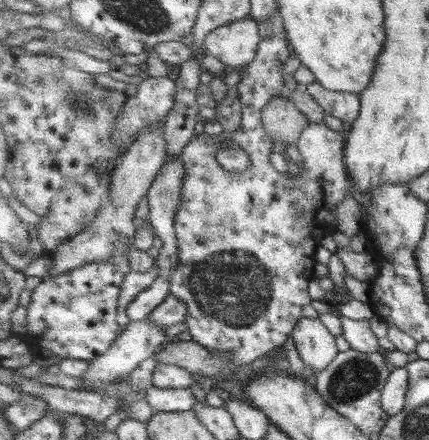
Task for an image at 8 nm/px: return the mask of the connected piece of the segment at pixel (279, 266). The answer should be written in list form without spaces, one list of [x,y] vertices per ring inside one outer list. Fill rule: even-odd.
[[[274,35],[265,37],[264,40],[260,42],[260,48],[256,56],[256,60],[246,65],[243,69],[242,79],[237,84],[238,91],[242,102],[242,125],[239,130],[235,132],[225,132],[223,131],[219,135],[209,135],[200,134],[194,135],[190,144],[183,150],[183,161],[185,161],[185,178],[183,178],[183,194],[181,194],[181,206],[179,206],[179,212],[175,217],[175,228],[176,237],[179,241],[179,266],[177,266],[177,272],[171,276],[171,292],[176,296],[177,299],[183,301],[188,308],[188,317],[185,322],[187,324],[189,334],[193,340],[197,341],[199,344],[205,346],[212,352],[232,352],[232,370],[241,372],[241,378],[239,382],[247,380],[249,376],[255,376],[257,372],[260,372],[261,368],[267,368],[269,361],[261,362],[261,357],[270,354],[272,350],[283,346],[292,334],[293,330],[296,329],[297,321],[303,316],[303,308],[307,304],[311,304],[311,296],[309,296],[309,282],[315,280],[313,266],[317,263],[315,260],[315,254],[317,254],[317,248],[319,248],[319,240],[323,236],[334,234],[337,230],[337,208],[339,204],[349,198],[349,196],[356,195],[356,188],[354,187],[353,179],[349,177],[348,170],[346,167],[346,135],[341,135],[335,130],[331,130],[329,126],[321,122],[310,122],[310,125],[301,135],[301,139],[297,142],[299,154],[301,155],[301,164],[299,166],[299,176],[291,177],[288,172],[279,174],[269,156],[273,154],[273,142],[275,141],[268,131],[264,127],[264,122],[262,121],[262,114],[264,108],[273,100],[275,97],[281,96],[286,92],[287,86],[285,86],[285,78],[283,78],[283,68],[289,60],[289,42],[287,38],[281,35]],[[226,142],[235,142],[239,144],[245,152],[249,153],[249,160],[251,160],[251,165],[247,171],[241,173],[229,173],[225,170],[225,167],[221,167],[221,163],[215,158],[215,151],[221,146],[225,146]]]

